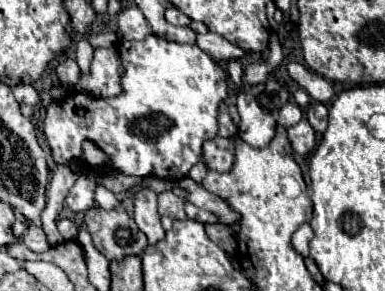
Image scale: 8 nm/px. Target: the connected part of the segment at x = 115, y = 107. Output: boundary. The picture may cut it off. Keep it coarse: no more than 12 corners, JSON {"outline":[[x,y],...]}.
{"outline":[[118,44],[122,94],[44,120],[52,158],[82,140],[128,176],[186,178],[218,134],[228,76],[192,44]]}

